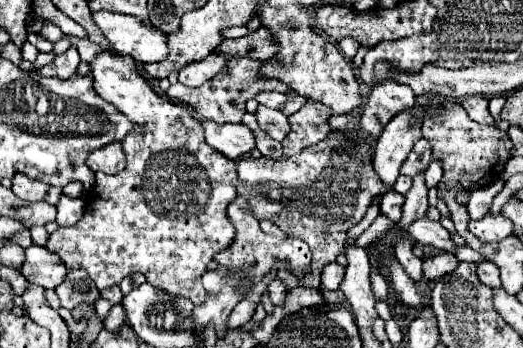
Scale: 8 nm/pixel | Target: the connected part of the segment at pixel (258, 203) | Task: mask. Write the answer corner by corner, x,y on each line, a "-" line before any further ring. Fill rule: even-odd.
331,131
331,135
307,149
303,149
299,155
295,157
261,157
261,159
241,159
237,161
237,173
239,173
239,181
237,181
237,193
243,195
247,199
247,203
251,205
253,213
257,219
269,219
275,225
279,225
285,233
303,239
311,253
311,265
305,273
305,277
295,277
291,271
279,271
277,279
281,279
287,287
309,287
309,289
319,289
321,287
321,269
335,261
339,253
343,253
343,245
347,239
347,231
357,225
365,213
367,207
371,205
373,197
383,193
383,185
377,179
377,173
373,169
373,147
369,143
367,133
357,131
355,137
347,137
347,133
339,133
339,131

